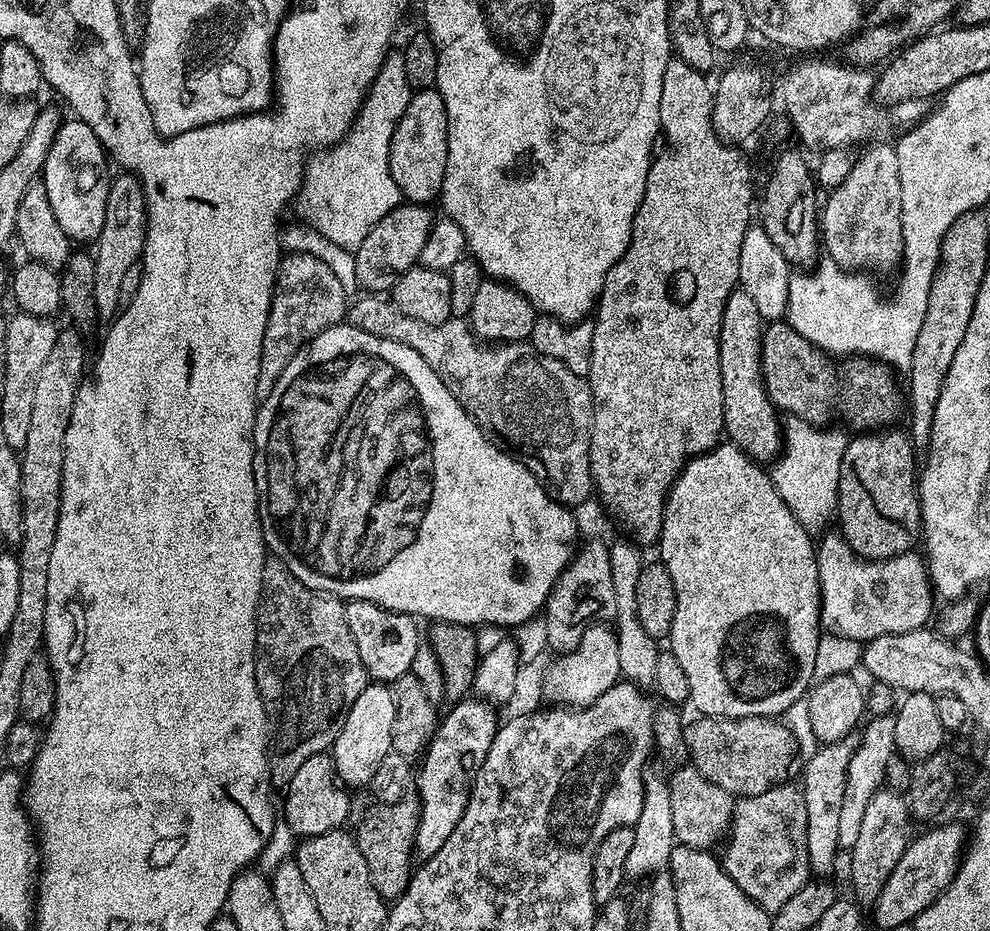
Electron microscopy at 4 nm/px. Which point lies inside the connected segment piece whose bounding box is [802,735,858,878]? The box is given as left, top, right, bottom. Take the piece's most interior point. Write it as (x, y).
(824, 785)

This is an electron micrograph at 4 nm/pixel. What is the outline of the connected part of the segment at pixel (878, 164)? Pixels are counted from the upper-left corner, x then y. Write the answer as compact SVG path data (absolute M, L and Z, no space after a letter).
M891 143L876 144L857 155L848 177L827 196L819 218L822 248L829 259L845 270L895 269L903 261L902 182Z

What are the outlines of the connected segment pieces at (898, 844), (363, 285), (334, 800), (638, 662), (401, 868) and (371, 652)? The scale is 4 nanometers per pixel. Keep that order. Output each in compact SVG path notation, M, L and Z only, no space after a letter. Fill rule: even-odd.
M882 786L870 798L866 805L866 814L862 817L862 827L854 846L850 850L852 856L852 888L855 899L861 905L872 906L882 894L890 872L898 865L898 860L909 846L908 820L910 821L909 802L901 793Z
M402 202L366 234L353 253L356 282L363 291L372 294L389 291L402 273L417 265L434 223L432 210L426 204Z
M319 752L314 754L314 758L306 758L306 762L302 762L302 767L298 770L298 774L294 774L294 778L290 778L290 782L286 786L288 792L284 796L284 812L282 808L282 820L288 823L290 831L296 835L296 838L306 836L317 836L318 834L326 834L335 828L343 829L348 824L348 805L350 803L350 792L342 783L336 774L336 767L328 752Z
M625 541L610 546L610 574L613 579L614 598L617 599L614 631L618 638L618 662L621 675L629 683L646 688L655 683L660 646L652 635L647 634L638 620L637 588L644 558L640 554L641 549L633 541Z
M405 798L397 804L376 804L364 813L362 822L355 825L354 835L362 858L370 870L370 878L380 897L386 902L394 902L408 888L408 881L414 871L416 851L416 831L420 821L420 806L415 799Z
M369 600L347 601L344 609L346 626L350 626L350 634L354 634L354 646L358 646L362 666L366 666L373 681L391 682L412 671L414 650L418 650L422 643L420 632L416 629L417 621L413 617L383 608Z

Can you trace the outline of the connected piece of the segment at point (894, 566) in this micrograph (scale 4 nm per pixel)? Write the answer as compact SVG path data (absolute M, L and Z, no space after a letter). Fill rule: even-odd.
M825 531L825 536L818 540L816 561L820 579L820 618L829 633L867 642L886 634L909 632L929 623L933 615L934 589L925 557L921 553L919 556L919 551L899 552L897 556L891 556L886 561L866 560L863 556L856 555L856 551L849 546L839 531L827 532Z

